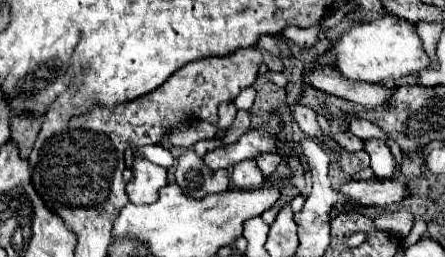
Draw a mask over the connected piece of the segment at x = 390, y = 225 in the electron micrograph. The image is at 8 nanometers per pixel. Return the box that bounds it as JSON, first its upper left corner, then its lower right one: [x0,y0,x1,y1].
[372,210,414,238]

